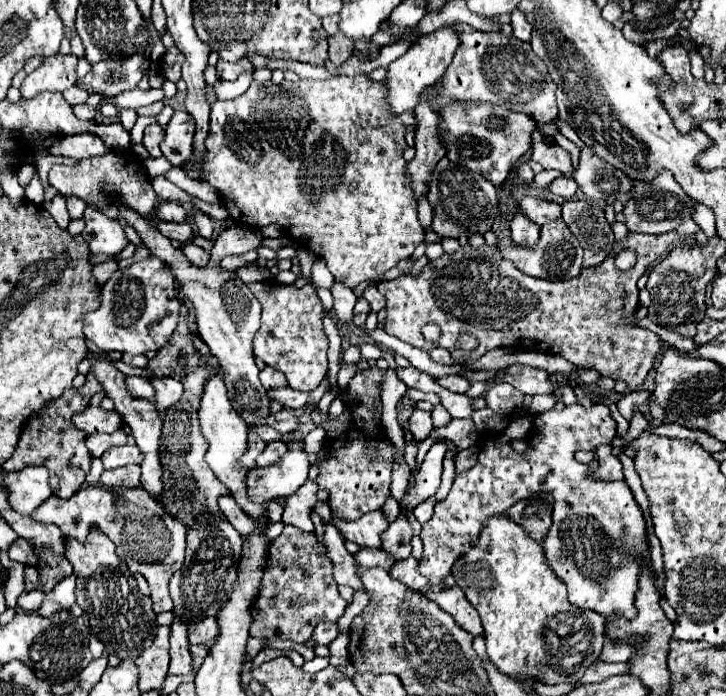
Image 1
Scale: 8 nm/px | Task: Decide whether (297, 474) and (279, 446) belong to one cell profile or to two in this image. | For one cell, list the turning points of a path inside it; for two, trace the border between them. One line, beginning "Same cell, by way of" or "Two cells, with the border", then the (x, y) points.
Two cells, with the border (256, 466), (260, 468), (273, 466), (273, 463), (280, 462), (281, 457), (283, 457), (283, 455), (285, 455), (285, 453), (287, 453), (288, 450)

